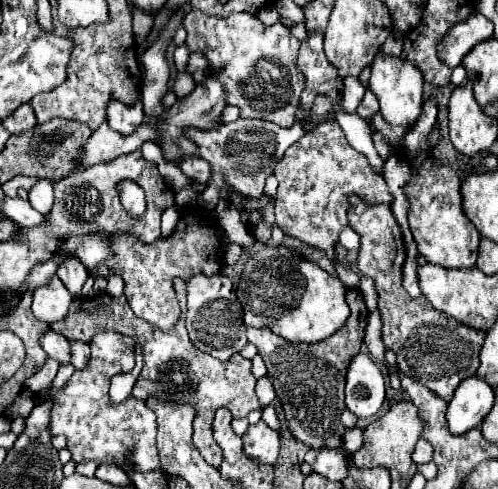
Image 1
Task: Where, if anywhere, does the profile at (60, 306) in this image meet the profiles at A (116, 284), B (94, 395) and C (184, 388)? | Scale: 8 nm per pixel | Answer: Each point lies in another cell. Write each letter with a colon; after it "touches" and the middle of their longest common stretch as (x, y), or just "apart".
A: apart
B: apart
C: touches (64, 315)

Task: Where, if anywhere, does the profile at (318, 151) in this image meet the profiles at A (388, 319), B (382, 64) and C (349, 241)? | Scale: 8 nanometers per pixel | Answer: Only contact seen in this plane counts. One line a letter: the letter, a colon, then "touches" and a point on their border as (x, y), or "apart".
A: touches (362, 200)
B: apart
C: touches (340, 231)

